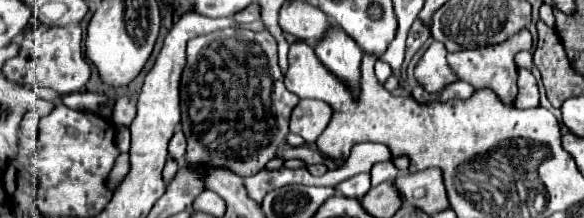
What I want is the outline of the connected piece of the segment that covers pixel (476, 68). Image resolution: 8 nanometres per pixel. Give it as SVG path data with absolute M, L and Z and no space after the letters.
M527 28L519 30L517 34L513 34L503 44L447 54L447 62L451 64L451 68L455 70L455 74L459 78L463 78L465 82L469 82L471 86L493 90L503 104L513 104L515 96L517 96L517 66L515 66L513 58L521 50L531 50L531 34L529 34Z

